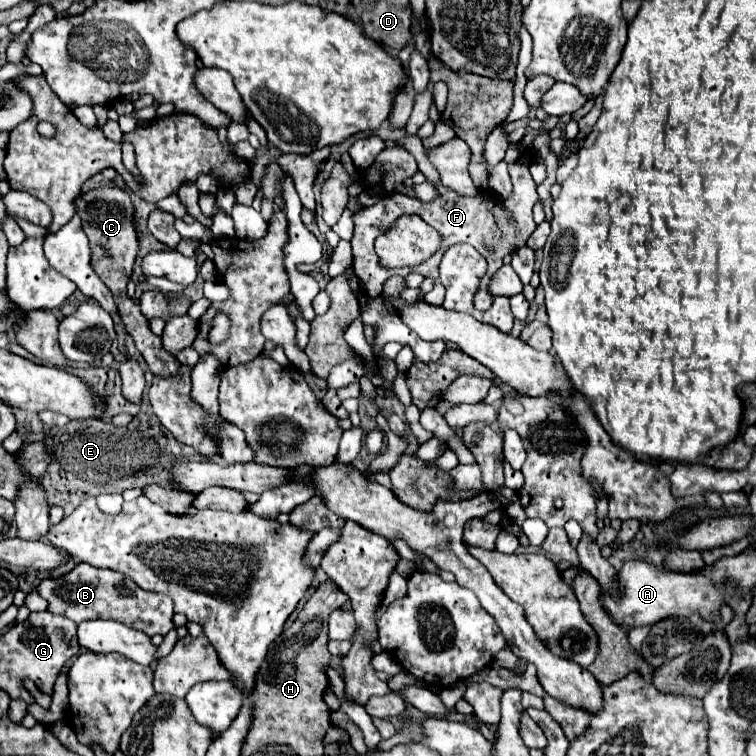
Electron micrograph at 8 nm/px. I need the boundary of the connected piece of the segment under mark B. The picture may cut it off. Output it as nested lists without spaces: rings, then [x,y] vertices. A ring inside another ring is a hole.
[[[85,562],[77,564],[63,578],[43,580],[37,592],[49,602],[49,612],[63,614],[75,624],[85,620],[95,620],[95,618],[117,620],[121,624],[127,624],[133,630],[145,632],[147,636],[155,636],[155,634],[165,636],[169,630],[175,628],[173,600],[169,600],[169,596],[145,592],[143,588],[137,588],[137,584],[133,584],[133,580],[129,580],[121,572],[93,568]]]

